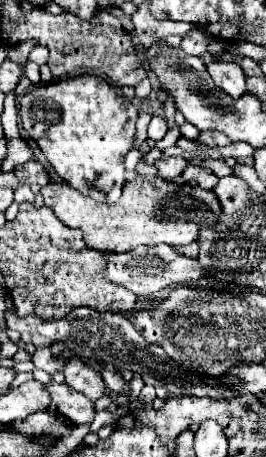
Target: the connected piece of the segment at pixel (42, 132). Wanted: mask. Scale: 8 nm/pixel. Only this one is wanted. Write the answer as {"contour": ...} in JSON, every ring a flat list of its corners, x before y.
{"contour":[[95,74,61,78,45,86,35,86,29,94,25,94,19,104,19,118,23,130,41,148,43,156,53,166,59,178,63,178,69,186,77,188,79,192,91,196,95,202,117,202,117,198,121,196,121,188,125,184,123,158,129,150,135,148,133,138,137,122,137,108,127,98,123,98,119,88,113,88]]}

